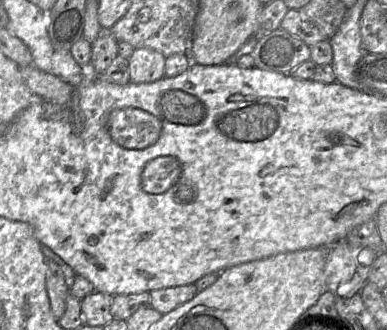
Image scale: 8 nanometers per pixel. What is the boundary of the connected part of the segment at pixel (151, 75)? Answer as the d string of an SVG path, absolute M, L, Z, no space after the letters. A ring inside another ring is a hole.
M136 48L129 58L132 83L151 83L165 76L166 57L150 48Z

